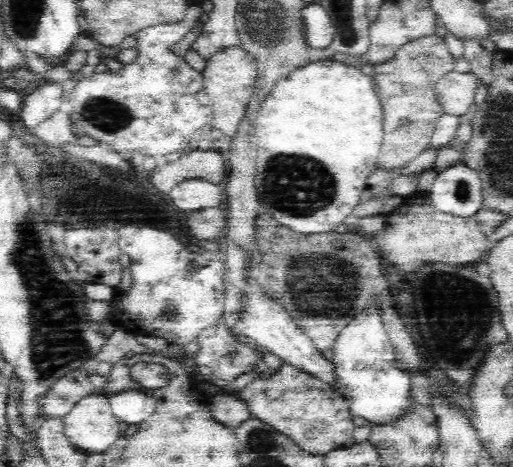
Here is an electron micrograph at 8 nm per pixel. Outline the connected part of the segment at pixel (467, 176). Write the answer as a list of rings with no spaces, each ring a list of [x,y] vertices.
[[[464,162],[440,172],[430,190],[432,204],[446,214],[474,218],[484,208],[482,178]]]

